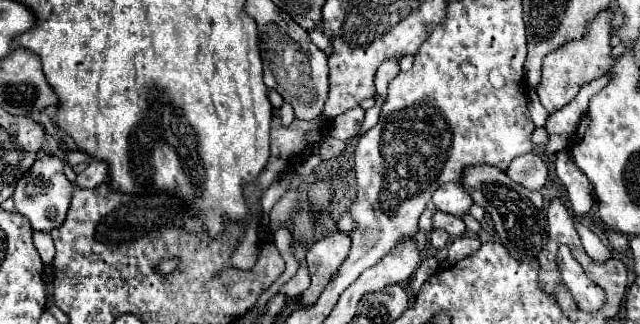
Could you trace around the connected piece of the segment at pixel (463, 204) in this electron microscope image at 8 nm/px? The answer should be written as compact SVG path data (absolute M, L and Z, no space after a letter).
M445 183L433 193L433 205L439 211L451 213L451 215L465 215L469 207L473 205L469 193L461 187L461 183Z

